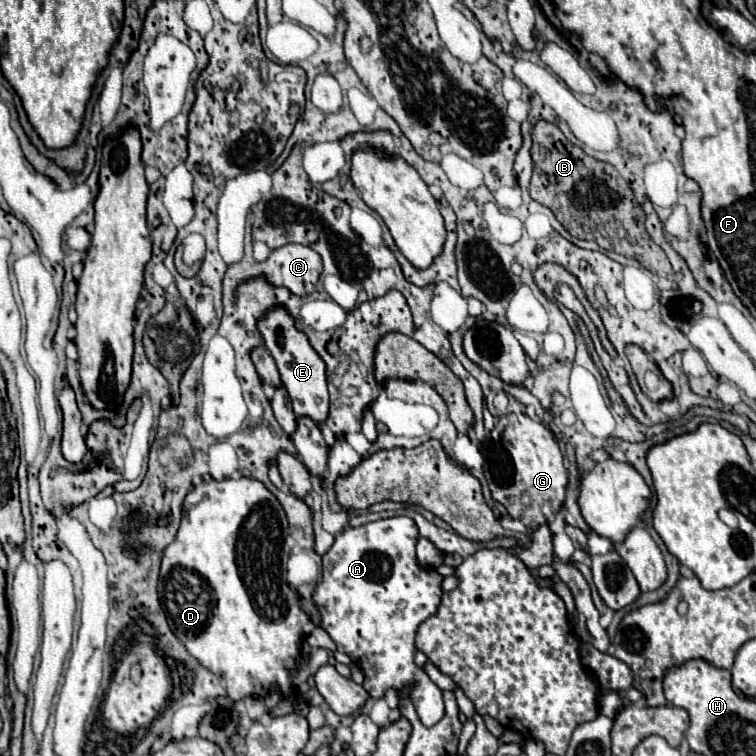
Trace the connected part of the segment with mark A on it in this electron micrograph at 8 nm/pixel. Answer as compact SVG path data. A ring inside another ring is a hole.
M406 515L372 521L354 529L354 533L338 535L330 551L322 557L324 563L322 583L316 585L312 601L320 611L322 629L326 629L326 633L332 637L338 651L350 655L352 661L360 665L360 669L364 671L366 675L364 689L368 691L368 695L384 697L388 687L400 691L404 685L410 685L412 703L418 711L420 721L426 727L432 727L444 717L444 701L440 687L414 663L414 655L416 655L414 637L418 625L428 617L432 617L440 605L442 575L438 575L434 569L426 571L424 567L420 567L420 563L416 563L416 551L414 551L416 539L418 539L418 527Z

